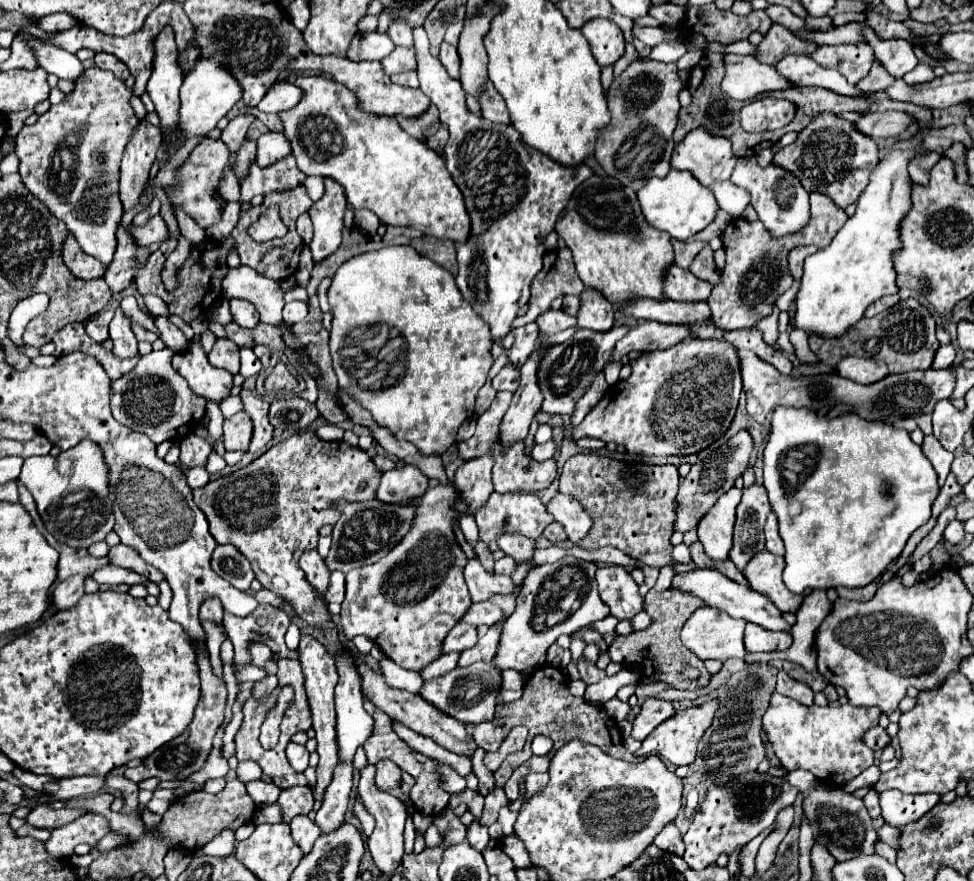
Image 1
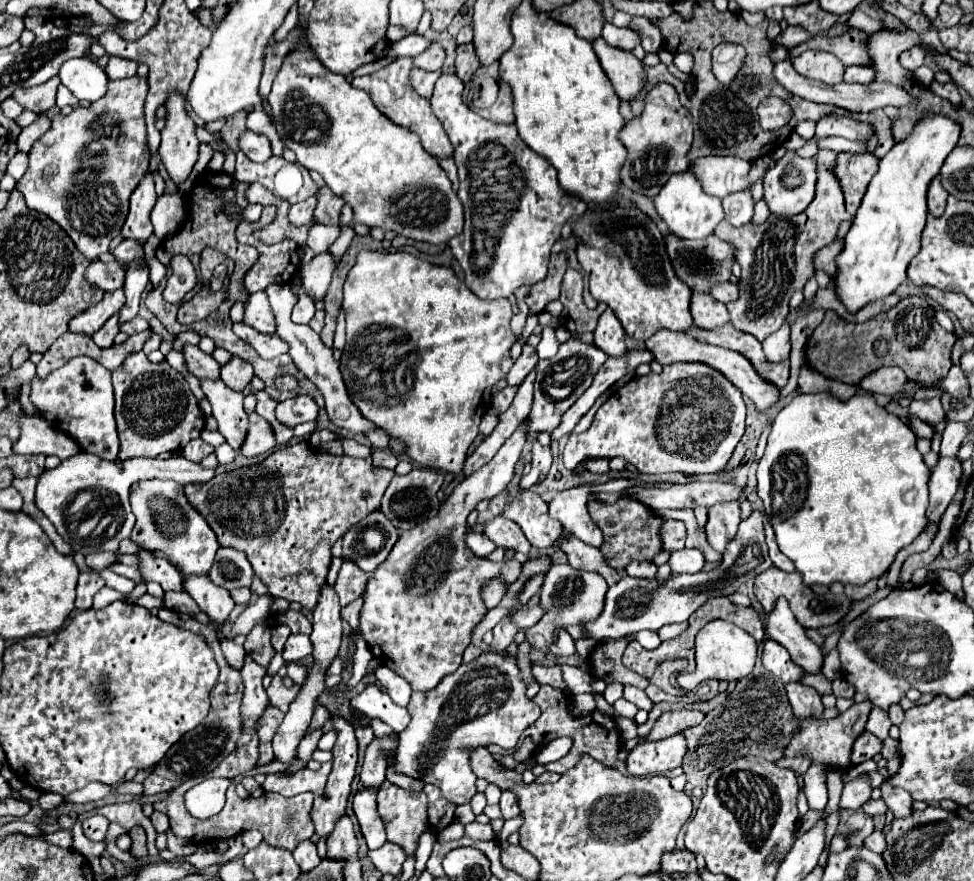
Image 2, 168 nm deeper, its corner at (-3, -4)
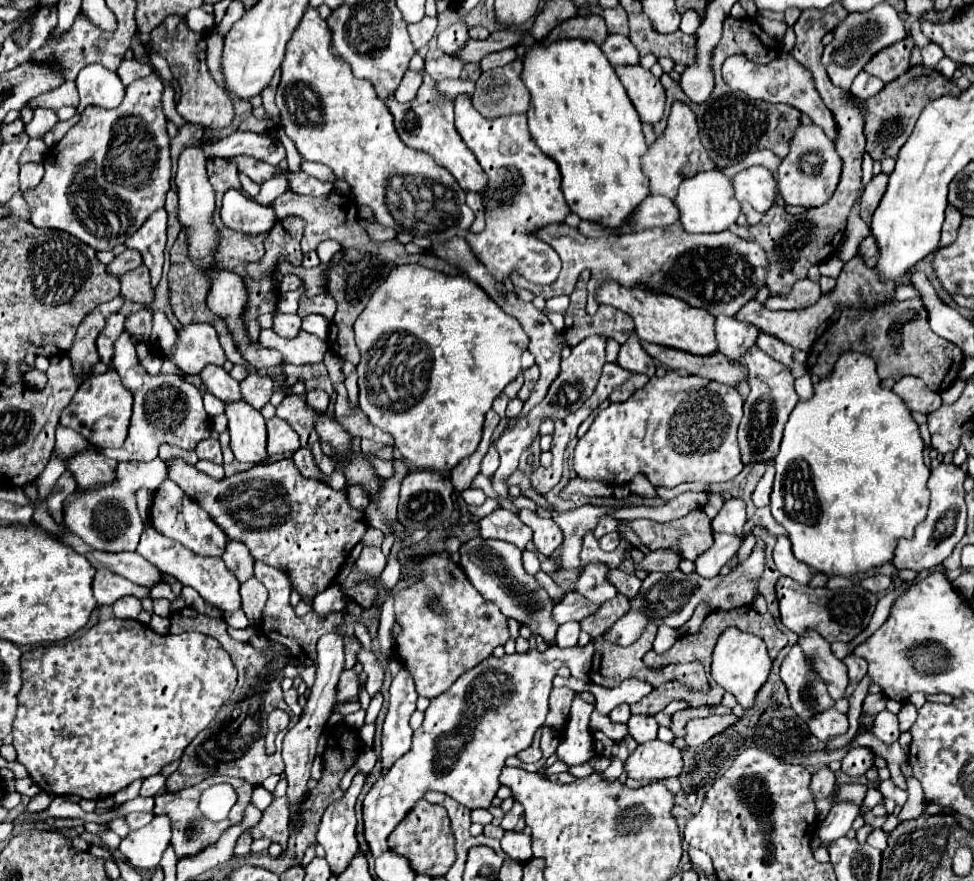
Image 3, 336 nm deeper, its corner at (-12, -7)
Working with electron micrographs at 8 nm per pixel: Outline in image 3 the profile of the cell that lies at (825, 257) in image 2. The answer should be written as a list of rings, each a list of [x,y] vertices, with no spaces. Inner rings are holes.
[[[867,235],[867,239],[863,239],[859,251],[865,257],[869,267],[873,267],[877,263],[877,241],[873,241],[873,235]]]

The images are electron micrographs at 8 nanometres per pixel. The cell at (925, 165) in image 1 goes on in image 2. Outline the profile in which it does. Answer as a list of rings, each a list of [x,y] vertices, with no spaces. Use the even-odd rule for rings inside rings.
[[[938,174],[928,186],[928,210],[932,216],[940,216],[944,212],[946,196],[948,192],[944,190],[944,186],[940,186],[940,174]]]

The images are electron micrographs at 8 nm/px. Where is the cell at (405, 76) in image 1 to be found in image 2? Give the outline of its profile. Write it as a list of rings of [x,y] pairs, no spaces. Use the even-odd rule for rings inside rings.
[[[412,68],[412,74],[410,74],[410,80],[412,80],[412,86],[414,90],[424,96],[424,98],[430,98],[432,96],[432,88],[434,88],[434,82],[438,80],[440,72],[424,72],[424,70],[418,70],[418,68]]]

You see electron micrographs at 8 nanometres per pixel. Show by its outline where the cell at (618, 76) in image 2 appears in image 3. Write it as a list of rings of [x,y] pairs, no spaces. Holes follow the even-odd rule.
[[[621,65],[615,71],[631,103],[635,105],[641,121],[649,125],[659,123],[665,109],[665,89],[661,81],[641,65],[633,65],[633,67]]]

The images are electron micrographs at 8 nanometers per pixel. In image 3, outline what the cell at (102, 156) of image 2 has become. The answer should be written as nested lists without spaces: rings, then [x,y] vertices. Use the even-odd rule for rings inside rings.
[[[151,73],[127,87],[125,99],[119,107],[85,107],[81,119],[55,147],[49,149],[43,181],[33,191],[25,193],[31,207],[31,223],[41,229],[61,229],[75,235],[95,251],[113,251],[113,247],[125,243],[127,237],[145,223],[145,219],[149,219],[157,209],[163,209],[171,181],[171,153],[161,95],[163,83],[157,73]]]

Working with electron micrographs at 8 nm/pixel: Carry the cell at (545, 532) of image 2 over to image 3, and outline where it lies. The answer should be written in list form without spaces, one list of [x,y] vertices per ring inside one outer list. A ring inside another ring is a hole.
[[[523,509],[519,517],[527,527],[531,527],[531,531],[533,531],[531,541],[535,543],[535,547],[541,555],[549,557],[563,543],[563,533],[551,517],[543,519],[543,517],[539,517],[537,513],[533,513],[529,509]]]

